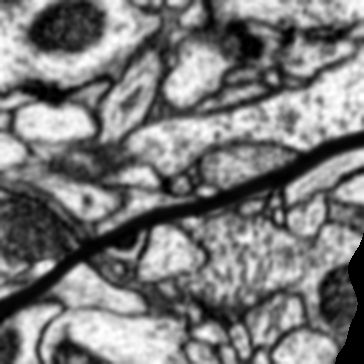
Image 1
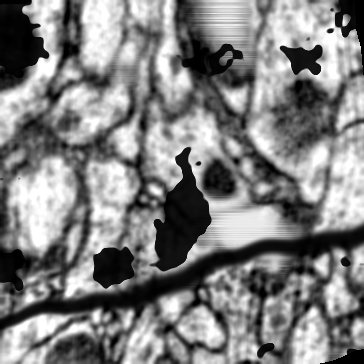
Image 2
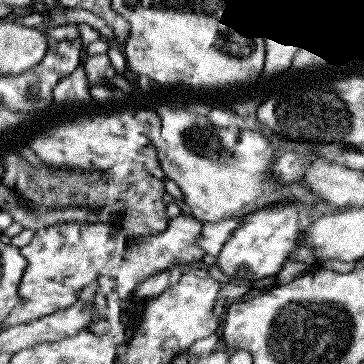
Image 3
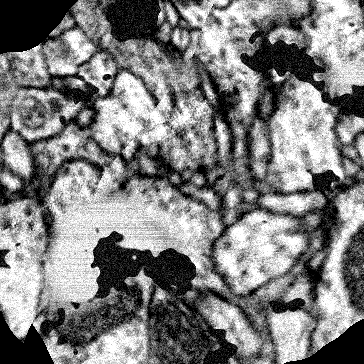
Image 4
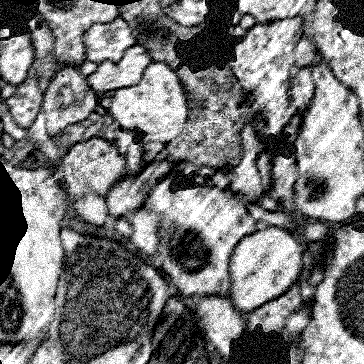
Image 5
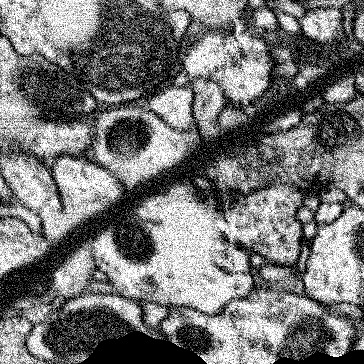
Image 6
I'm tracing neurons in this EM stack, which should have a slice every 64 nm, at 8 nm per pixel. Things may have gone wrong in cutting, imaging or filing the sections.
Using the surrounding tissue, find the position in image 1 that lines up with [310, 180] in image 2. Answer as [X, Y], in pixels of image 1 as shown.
[110, 299]

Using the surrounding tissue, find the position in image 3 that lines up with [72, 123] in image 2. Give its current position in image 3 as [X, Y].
[241, 268]

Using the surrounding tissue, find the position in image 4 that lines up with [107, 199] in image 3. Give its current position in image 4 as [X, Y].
[202, 100]

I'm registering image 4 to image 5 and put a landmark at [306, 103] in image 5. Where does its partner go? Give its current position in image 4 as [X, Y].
[277, 81]

